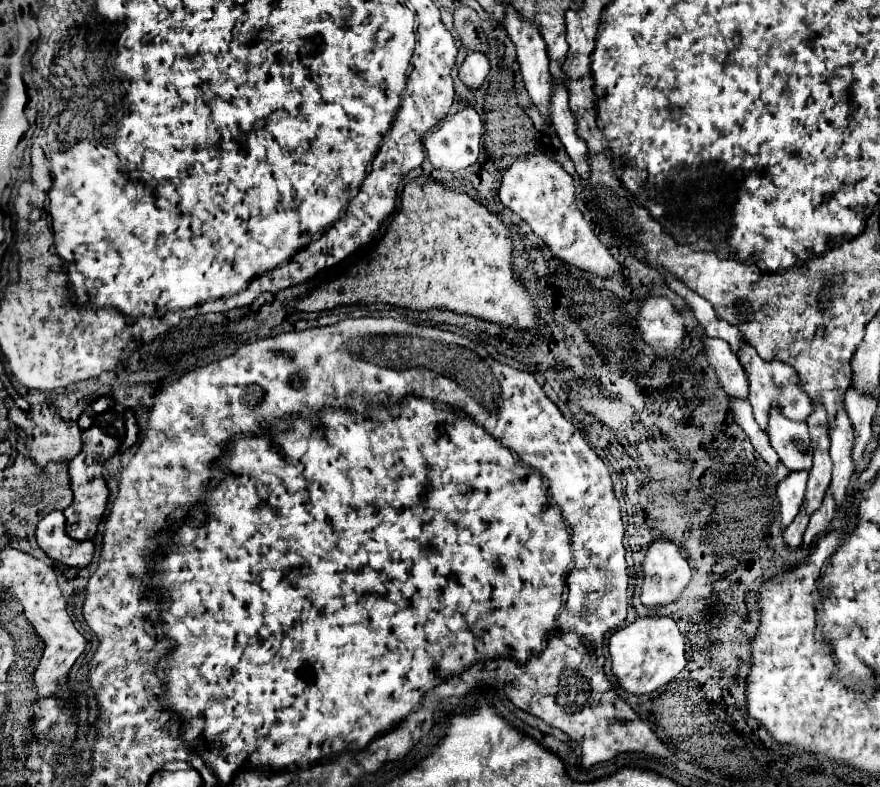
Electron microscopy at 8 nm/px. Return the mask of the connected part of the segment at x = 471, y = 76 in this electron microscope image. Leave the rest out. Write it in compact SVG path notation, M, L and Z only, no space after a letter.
M468 52L466 60L458 70L458 78L470 88L478 90L490 72L490 62L482 52Z

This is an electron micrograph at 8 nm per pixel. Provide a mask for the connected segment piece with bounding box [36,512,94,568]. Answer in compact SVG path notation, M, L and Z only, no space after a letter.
M50 512L38 522L36 528L38 546L56 562L72 568L84 568L92 562L94 542L76 542L66 534L66 518L62 512Z

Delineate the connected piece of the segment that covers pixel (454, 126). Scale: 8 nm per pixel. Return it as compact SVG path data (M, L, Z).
M466 106L458 114L446 116L432 132L428 132L428 136L424 138L424 146L434 168L456 172L468 168L468 162L480 156L480 146L482 146L480 138L482 138L482 118L472 106Z

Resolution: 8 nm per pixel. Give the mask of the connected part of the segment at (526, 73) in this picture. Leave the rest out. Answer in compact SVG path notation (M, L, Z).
M508 8L506 12L506 20L504 20L504 28L510 36L510 40L514 42L516 46L516 60L520 64L520 70L522 70L522 76L524 76L524 84L526 84L526 90L532 98L532 102L536 104L538 112L544 116L544 120L550 124L550 98L552 98L552 76L548 72L548 54L546 54L546 46L544 46L544 40L540 38L536 26L532 26L532 22L528 20L522 20L512 8Z

